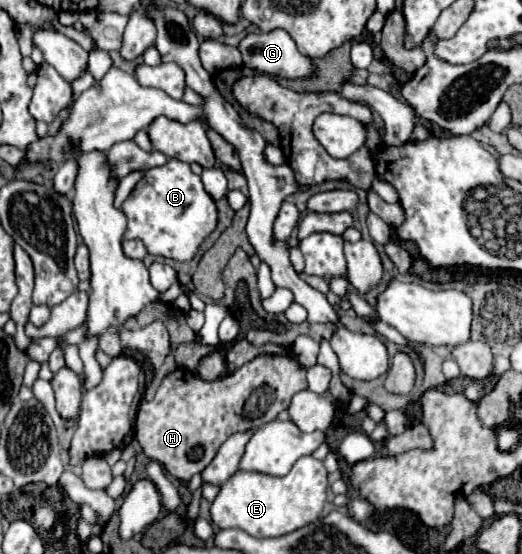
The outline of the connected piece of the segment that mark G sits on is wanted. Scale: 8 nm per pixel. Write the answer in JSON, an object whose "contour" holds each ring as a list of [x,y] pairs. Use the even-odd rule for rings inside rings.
{"contour":[[[277,28],[271,32],[247,34],[237,44],[243,64],[255,72],[281,76],[281,78],[303,78],[315,72],[309,56],[303,56],[291,36]]]}

